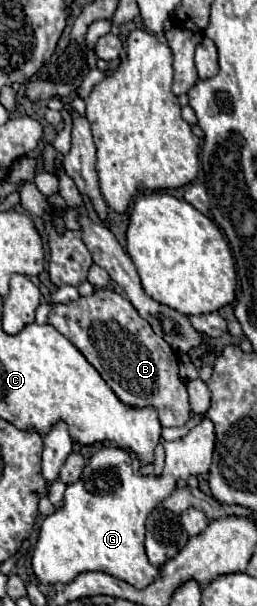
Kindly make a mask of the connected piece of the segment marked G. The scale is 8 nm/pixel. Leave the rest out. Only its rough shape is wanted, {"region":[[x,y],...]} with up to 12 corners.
{"region":[[215,425],[165,443],[161,477],[101,447],[33,549],[41,583],[103,571],[159,579],[145,519],[177,479],[207,473]]}

